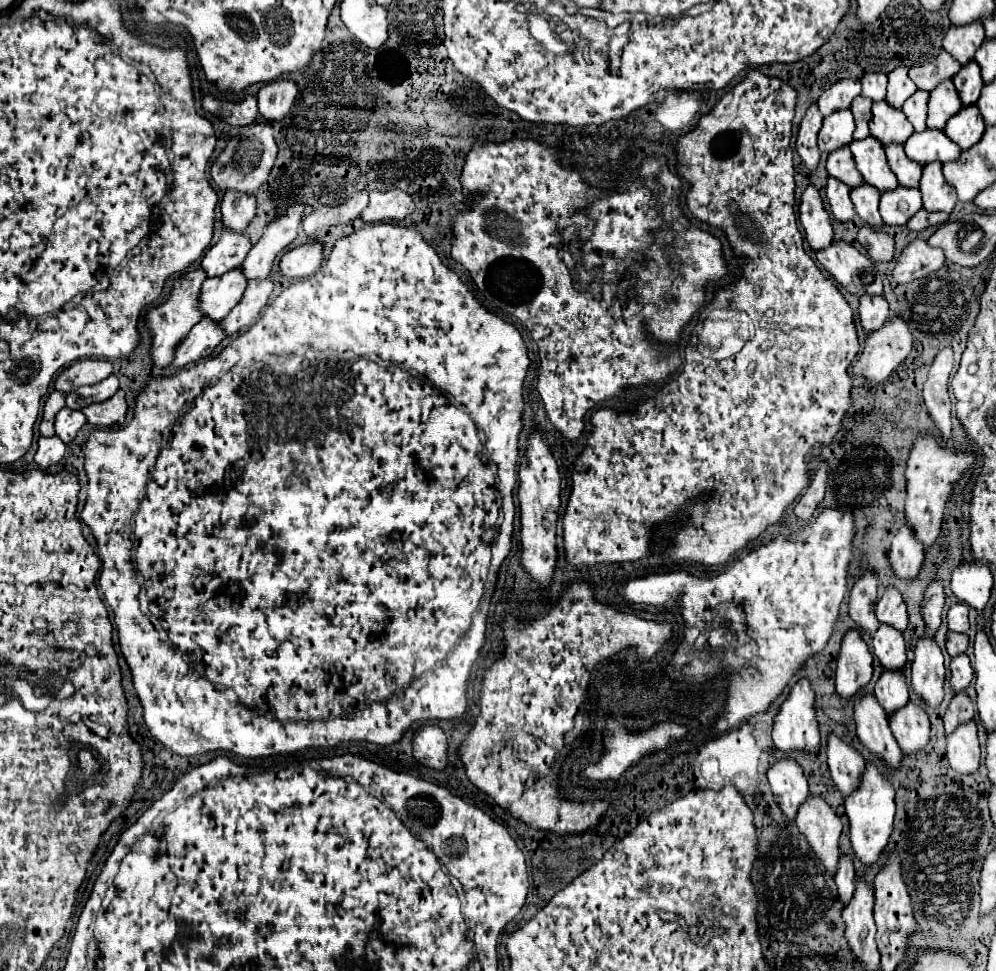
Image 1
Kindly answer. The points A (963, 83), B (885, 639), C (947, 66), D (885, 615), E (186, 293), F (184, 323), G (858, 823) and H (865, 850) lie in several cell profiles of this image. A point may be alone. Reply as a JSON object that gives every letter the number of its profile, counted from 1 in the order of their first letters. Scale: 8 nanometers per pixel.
{"A":1,"B":2,"C":3,"D":4,"E":5,"F":5,"G":6,"H":6}

